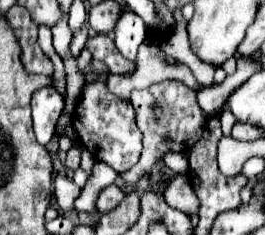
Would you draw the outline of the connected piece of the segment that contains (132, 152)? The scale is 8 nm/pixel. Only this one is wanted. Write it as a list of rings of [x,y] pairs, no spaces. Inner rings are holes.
[[[104,81],[84,85],[72,123],[80,143],[90,153],[96,153],[98,159],[104,159],[114,171],[128,171],[132,165],[136,165],[142,151],[142,135],[134,125],[134,107],[130,103],[122,103],[116,95],[110,95]]]

